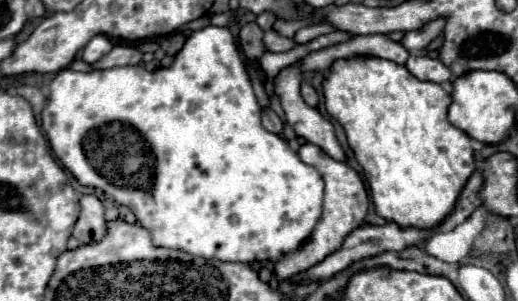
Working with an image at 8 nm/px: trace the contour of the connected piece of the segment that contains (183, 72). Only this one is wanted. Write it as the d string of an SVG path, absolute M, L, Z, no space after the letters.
M208 25L206 29L190 33L184 47L174 57L174 63L166 69L146 71L142 65L134 67L112 67L104 71L88 71L78 73L72 69L60 71L50 83L50 97L41 115L41 129L47 137L54 156L63 168L68 169L80 185L93 187L94 194L105 204L105 197L112 197L116 203L126 205L134 211L138 223L148 229L156 247L170 247L182 249L190 255L200 255L204 259L218 259L218 261L238 261L238 263L254 263L254 261L278 261L286 253L296 251L304 239L312 233L314 225L322 215L322 195L324 195L324 181L320 173L302 163L300 157L290 151L288 143L278 135L266 131L260 123L260 105L254 97L250 77L234 43L234 37L228 27L214 27Z

